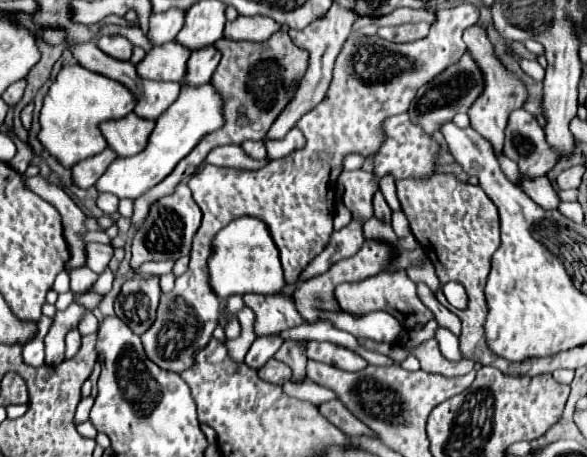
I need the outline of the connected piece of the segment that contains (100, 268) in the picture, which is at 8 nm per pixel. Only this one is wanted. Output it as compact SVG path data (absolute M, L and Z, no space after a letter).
M96 242L88 244L88 260L86 260L86 264L96 274L102 274L106 270L110 258L112 258L112 246L108 246L108 244L96 244Z

